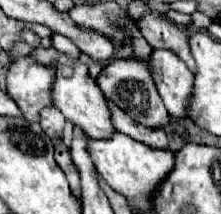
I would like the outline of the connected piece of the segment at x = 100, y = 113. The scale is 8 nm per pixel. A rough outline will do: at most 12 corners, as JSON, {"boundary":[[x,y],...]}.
{"boundary":[[37,46],[29,56],[55,66],[53,106],[91,138],[109,138],[107,100],[87,66]]}

